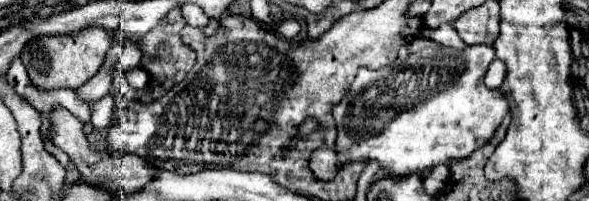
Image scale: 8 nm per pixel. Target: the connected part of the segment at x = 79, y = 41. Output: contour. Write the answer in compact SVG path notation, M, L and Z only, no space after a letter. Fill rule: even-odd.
M92 26L90 30L78 30L76 34L62 34L62 36L36 36L32 38L22 54L20 60L24 62L28 76L36 88L54 90L54 88L80 88L90 80L102 66L102 56L114 46L114 38L100 26Z

